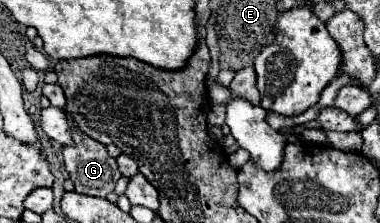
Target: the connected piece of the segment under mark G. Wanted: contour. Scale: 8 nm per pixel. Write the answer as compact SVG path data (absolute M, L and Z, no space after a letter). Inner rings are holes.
M68 115L68 125L72 127L72 141L74 143L62 147L62 157L64 157L64 169L68 171L70 181L74 183L74 191L84 193L84 195L92 195L92 197L110 195L114 191L114 185L122 177L118 167L116 167L116 159L108 155L108 151L102 143L96 143L96 139L82 135L82 131L76 127L72 115Z

